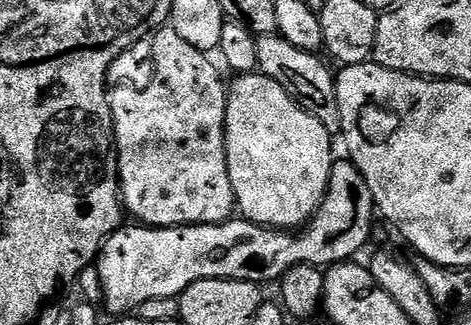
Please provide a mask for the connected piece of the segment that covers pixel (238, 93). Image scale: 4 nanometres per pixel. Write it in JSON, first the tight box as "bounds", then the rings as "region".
{"bounds":[226,74,336,230],"region":[[[238,74],[233,79],[234,81],[232,79],[229,81],[226,93],[226,157],[228,158],[228,178],[232,178],[232,190],[234,191],[234,202],[237,211],[245,219],[251,220],[253,224],[262,224],[265,228],[277,228],[279,230],[301,229],[310,223],[310,219],[314,217],[314,212],[320,206],[320,202],[326,193],[330,171],[336,159],[334,148],[330,145],[332,134],[319,120],[312,118],[312,114],[308,114],[308,110],[301,108],[290,97],[288,90],[284,90],[284,86],[280,86],[280,82],[272,82],[272,78],[261,74]]]}

